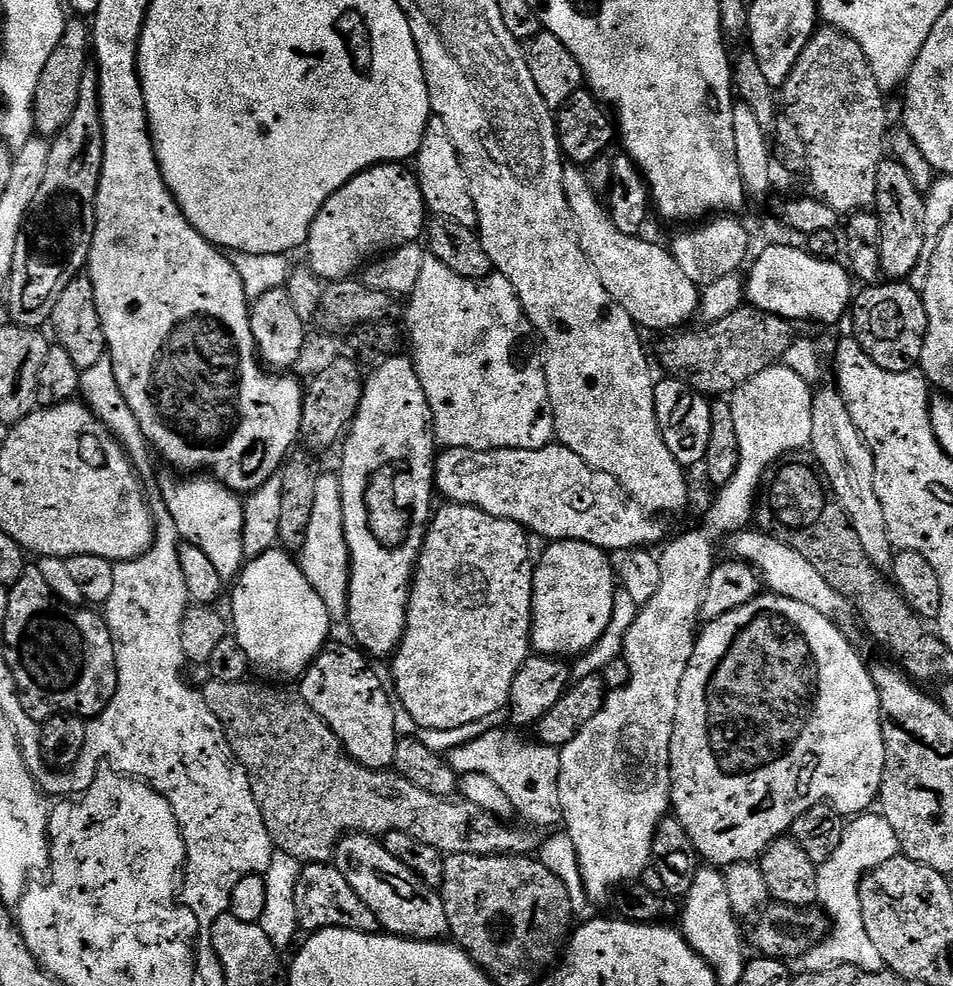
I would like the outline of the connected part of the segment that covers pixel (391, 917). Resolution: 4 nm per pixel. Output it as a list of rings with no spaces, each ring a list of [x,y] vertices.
[[[348,834],[336,845],[334,866],[354,886],[354,894],[374,910],[381,929],[406,940],[439,940],[449,935],[448,919],[443,895],[424,884],[385,850],[379,839],[363,834]]]

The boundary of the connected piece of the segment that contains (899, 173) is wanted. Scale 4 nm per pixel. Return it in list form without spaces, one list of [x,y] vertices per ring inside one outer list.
[[[886,158],[878,166],[878,182],[876,183],[876,202],[874,205],[875,211],[880,217],[880,225],[882,226],[882,246],[880,247],[880,271],[889,281],[892,282],[904,282],[911,277],[912,271],[915,268],[921,267],[922,261],[926,256],[926,248],[924,252],[924,232],[926,233],[926,225],[924,223],[924,206],[926,200],[925,197],[915,188],[914,183],[910,180],[910,175],[906,172],[906,167],[902,166],[895,158]]]

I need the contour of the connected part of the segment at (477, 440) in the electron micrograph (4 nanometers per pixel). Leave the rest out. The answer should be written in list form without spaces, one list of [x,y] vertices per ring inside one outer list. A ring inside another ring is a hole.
[[[428,254],[422,262],[422,274],[418,274],[418,286],[414,286],[407,304],[406,336],[416,347],[416,373],[430,402],[432,427],[441,449],[469,448],[479,452],[495,448],[542,450],[553,443],[551,419],[540,420],[540,411],[548,408],[544,353],[538,343],[536,327],[524,313],[518,294],[507,278],[491,274],[483,280],[467,280],[454,274],[454,270],[437,256]]]

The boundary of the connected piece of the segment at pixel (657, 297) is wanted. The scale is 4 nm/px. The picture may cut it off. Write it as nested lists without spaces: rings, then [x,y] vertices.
[[[565,167],[564,189],[566,198],[570,202],[572,217],[576,220],[576,228],[580,232],[580,245],[586,258],[590,258],[590,266],[594,266],[598,278],[602,278],[602,286],[606,286],[610,298],[614,298],[614,302],[618,302],[618,306],[622,306],[626,310],[626,314],[630,314],[630,318],[637,326],[644,330],[647,328],[676,330],[684,326],[679,326],[679,324],[686,323],[692,315],[695,317],[699,313],[701,289],[694,282],[690,282],[690,278],[686,278],[685,272],[678,267],[678,262],[674,262],[671,251],[665,245],[663,248],[662,245],[655,244],[652,240],[622,234],[622,230],[618,230],[618,226],[614,226],[612,217],[606,211],[601,197],[597,196],[586,182],[583,167]]]

